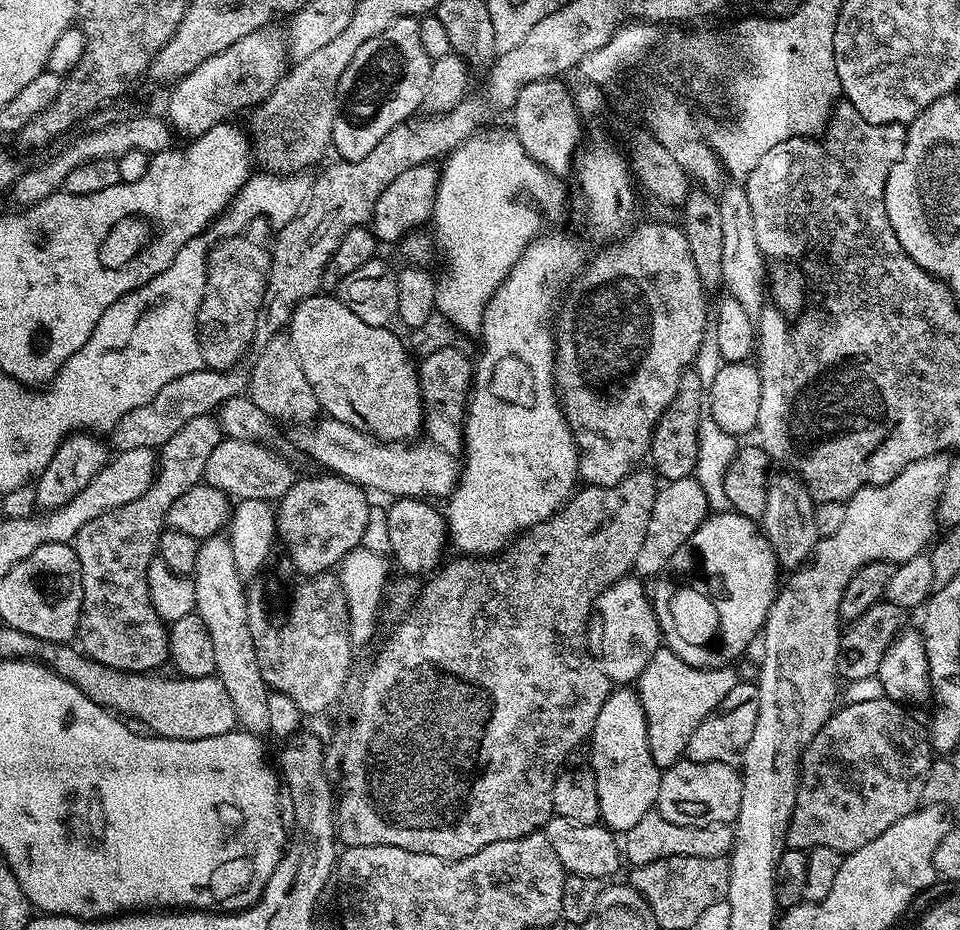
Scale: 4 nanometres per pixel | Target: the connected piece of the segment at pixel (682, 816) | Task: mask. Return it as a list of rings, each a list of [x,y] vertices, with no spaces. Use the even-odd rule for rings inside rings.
[[[685,758],[661,771],[655,811],[659,812],[662,818],[666,818],[666,822],[674,822],[678,826],[732,826],[735,825],[741,806],[742,778],[731,764],[699,764]]]

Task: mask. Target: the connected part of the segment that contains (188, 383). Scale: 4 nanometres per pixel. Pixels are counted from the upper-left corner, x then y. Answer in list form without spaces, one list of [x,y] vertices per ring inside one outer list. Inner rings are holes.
[[[233,366],[222,372],[203,367],[197,372],[174,378],[174,382],[166,382],[166,386],[162,386],[162,390],[154,394],[150,403],[138,406],[118,421],[110,433],[110,440],[113,440],[111,443],[116,452],[139,448],[159,450],[166,442],[170,442],[170,438],[174,438],[174,434],[178,434],[178,430],[182,430],[182,426],[186,426],[186,422],[190,422],[190,418],[215,413],[230,398],[245,395],[249,379],[249,373],[245,369],[243,372],[240,366]]]

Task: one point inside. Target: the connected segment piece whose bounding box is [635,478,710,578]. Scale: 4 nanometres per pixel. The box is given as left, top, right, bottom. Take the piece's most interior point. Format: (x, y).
(680, 506)

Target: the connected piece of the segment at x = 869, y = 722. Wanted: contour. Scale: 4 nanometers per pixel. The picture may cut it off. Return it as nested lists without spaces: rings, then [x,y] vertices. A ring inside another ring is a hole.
[[[885,697],[874,698],[873,701],[845,703],[843,706],[837,707],[831,718],[826,722],[826,726],[822,726],[822,730],[818,730],[818,734],[814,734],[814,738],[806,746],[804,757],[800,760],[798,794],[794,802],[786,841],[789,849],[811,850],[818,846],[830,846],[830,850],[838,850],[842,854],[847,854],[866,846],[866,842],[874,842],[874,838],[878,838],[878,834],[882,834],[882,830],[894,826],[894,822],[898,822],[898,818],[906,818],[906,814],[910,814],[921,807],[926,778],[931,772],[934,761],[934,749],[925,725],[923,728],[904,708],[907,707],[903,703]]]

